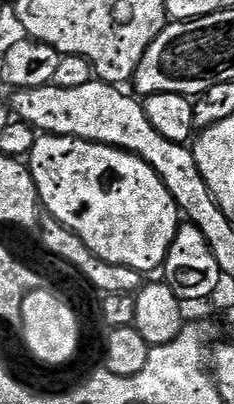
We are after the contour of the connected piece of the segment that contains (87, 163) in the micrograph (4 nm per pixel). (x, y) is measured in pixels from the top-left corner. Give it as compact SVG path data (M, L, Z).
M40 134L26 157L26 163L32 171L43 211L78 234L78 238L82 238L82 242L86 242L86 246L90 246L100 260L130 266L145 274L151 274L155 268L157 271L163 265L170 242L174 242L174 234L180 229L182 213L170 190L166 190L162 178L151 166L142 162L142 158L120 148L79 140L73 136Z

